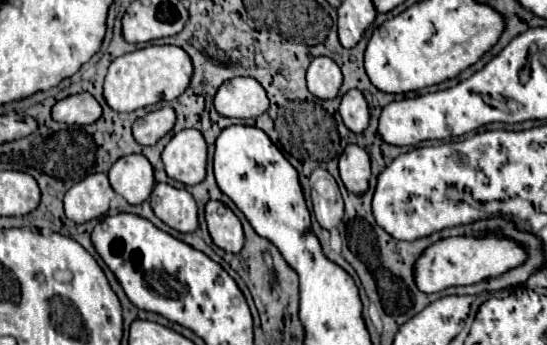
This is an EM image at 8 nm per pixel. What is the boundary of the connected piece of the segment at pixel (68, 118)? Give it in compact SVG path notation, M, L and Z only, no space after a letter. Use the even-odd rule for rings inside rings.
M91 93L71 95L53 107L53 119L69 125L89 125L101 117L103 109Z

